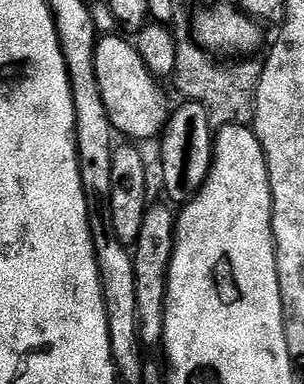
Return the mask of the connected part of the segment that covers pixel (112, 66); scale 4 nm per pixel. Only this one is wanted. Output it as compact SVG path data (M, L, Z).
M123 34L105 35L97 38L96 52L94 53L94 69L98 72L98 85L102 88L102 101L106 104L106 113L110 113L110 125L117 136L123 137L128 141L141 141L143 139L155 139L163 132L165 125L168 124L170 106L168 99L164 96L161 80L155 79L146 69L142 57L138 57L135 46L128 43L122 37Z

